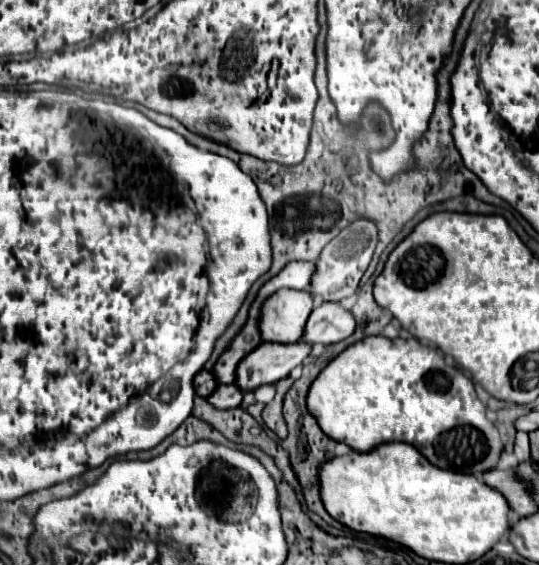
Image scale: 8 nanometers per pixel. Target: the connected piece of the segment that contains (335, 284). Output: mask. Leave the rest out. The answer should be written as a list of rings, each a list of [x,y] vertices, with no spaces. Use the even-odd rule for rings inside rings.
[[[358,218],[352,222],[352,226],[346,226],[324,250],[322,256],[316,262],[316,274],[312,278],[310,294],[320,296],[322,300],[342,300],[358,290],[358,282],[364,276],[374,248],[378,244],[378,226],[374,220],[368,218]]]

